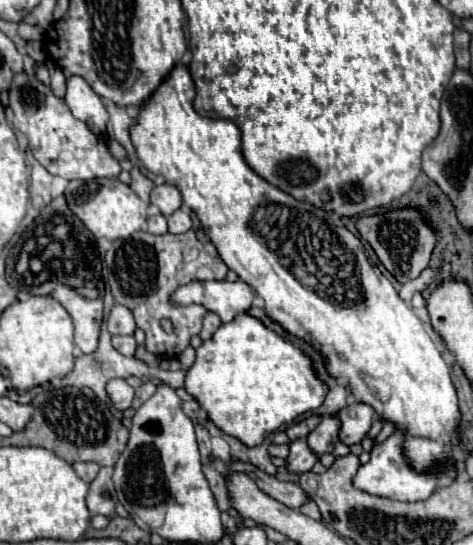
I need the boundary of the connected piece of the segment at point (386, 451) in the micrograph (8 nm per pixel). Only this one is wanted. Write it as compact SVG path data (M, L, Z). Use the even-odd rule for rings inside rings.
M396 430L392 436L388 436L386 442L374 446L370 452L370 462L358 468L352 484L358 490L364 490L372 496L382 496L382 498L390 498L390 500L404 500L404 502L418 502L418 500L426 500L434 492L434 488L440 480L456 478L456 466L440 468L436 472L424 472L424 474L414 472L404 458L402 442L404 442L404 432Z

